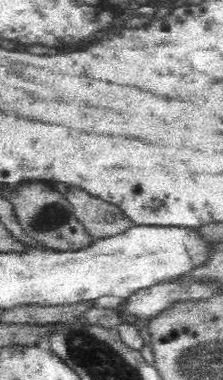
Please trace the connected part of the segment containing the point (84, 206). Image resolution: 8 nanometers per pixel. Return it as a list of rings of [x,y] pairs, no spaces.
[[[67,184],[64,197],[73,207],[78,221],[97,239],[122,233],[134,225],[117,205],[101,200],[74,184]]]

